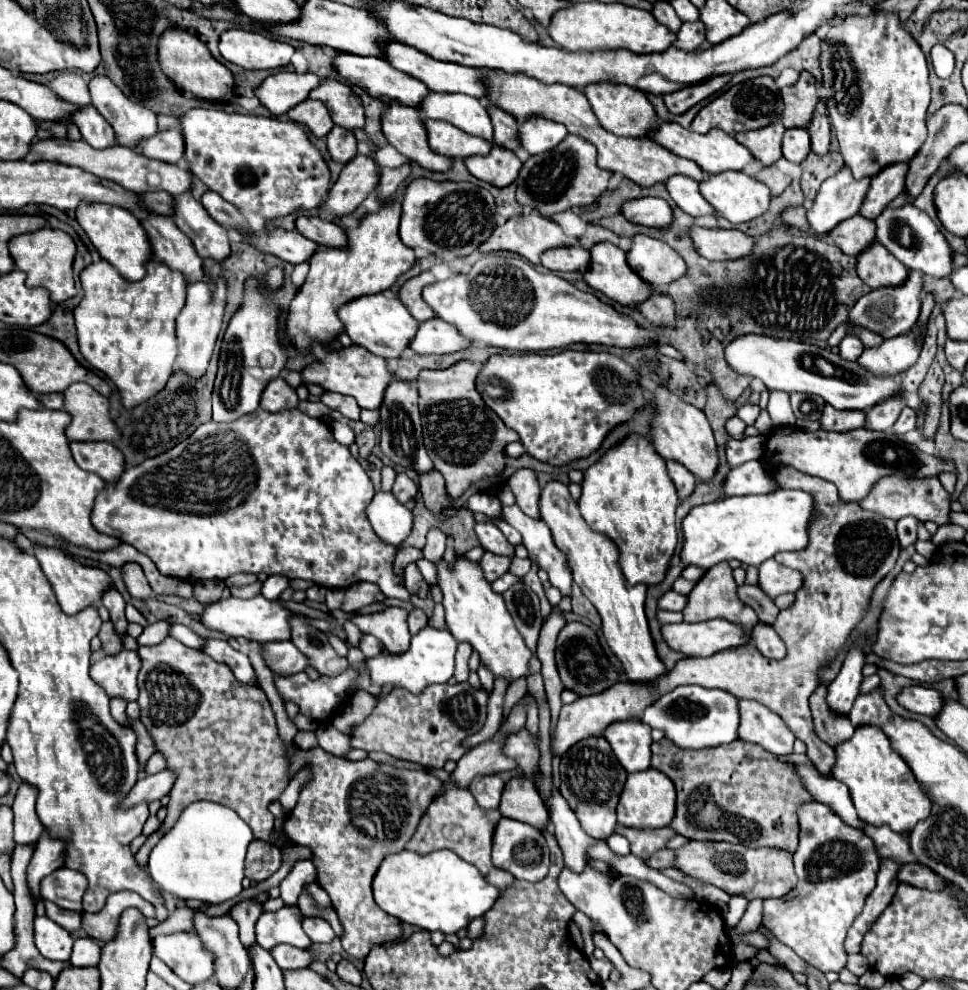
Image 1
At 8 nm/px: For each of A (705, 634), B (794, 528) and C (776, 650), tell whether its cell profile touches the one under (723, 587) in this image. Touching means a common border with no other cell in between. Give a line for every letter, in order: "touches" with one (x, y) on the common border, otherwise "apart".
A: touches (719, 618)
B: touches (716, 563)
C: touches (752, 627)

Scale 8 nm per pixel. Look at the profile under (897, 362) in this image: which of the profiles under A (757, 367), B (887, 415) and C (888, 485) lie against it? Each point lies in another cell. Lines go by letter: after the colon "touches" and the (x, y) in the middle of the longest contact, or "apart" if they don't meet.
A: touches (874, 373)
B: apart
C: apart

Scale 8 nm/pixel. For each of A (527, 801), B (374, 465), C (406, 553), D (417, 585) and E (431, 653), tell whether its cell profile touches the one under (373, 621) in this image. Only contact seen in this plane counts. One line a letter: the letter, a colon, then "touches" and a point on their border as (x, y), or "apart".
A: apart
B: apart
C: apart
D: apart
E: touches (399, 652)

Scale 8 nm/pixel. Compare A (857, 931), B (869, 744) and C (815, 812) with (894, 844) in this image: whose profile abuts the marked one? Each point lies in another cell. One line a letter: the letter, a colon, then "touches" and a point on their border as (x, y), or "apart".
A: touches (892, 859)
B: touches (883, 824)
C: touches (873, 842)

